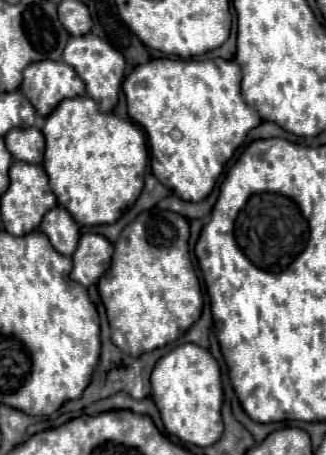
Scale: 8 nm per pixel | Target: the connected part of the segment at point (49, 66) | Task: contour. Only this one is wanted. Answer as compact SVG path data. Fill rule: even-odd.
M38 61L24 69L20 93L34 105L40 117L48 115L60 99L84 93L84 81L62 61Z

